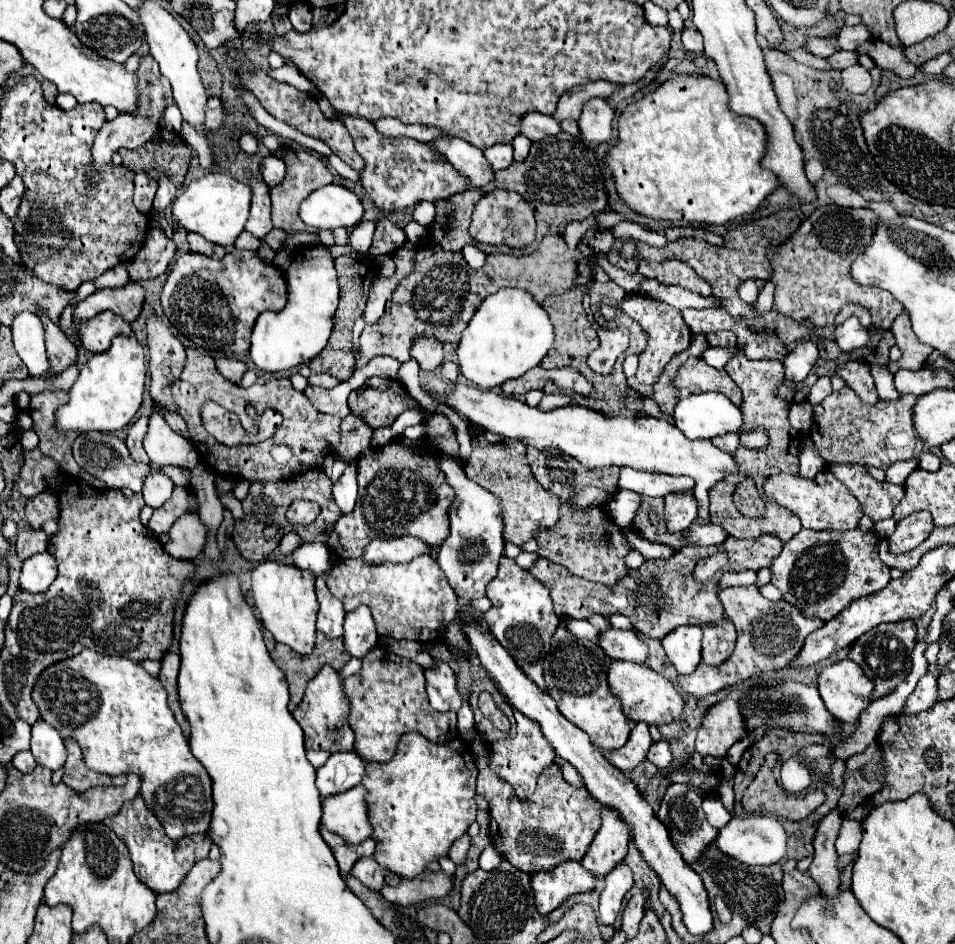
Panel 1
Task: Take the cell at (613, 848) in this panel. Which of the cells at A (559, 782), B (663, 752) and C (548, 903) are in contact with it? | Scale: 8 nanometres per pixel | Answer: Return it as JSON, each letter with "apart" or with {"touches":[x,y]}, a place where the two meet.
{"A":{"touches":[595,835]},"B":"apart","C":{"touches":[588,871]}}

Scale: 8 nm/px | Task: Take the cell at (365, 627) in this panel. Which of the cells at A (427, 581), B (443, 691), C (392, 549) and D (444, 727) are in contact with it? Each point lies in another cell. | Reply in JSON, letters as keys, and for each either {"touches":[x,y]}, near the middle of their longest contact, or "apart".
{"A":{"touches":[371,616]},"B":"apart","C":"apart","D":{"touches":[369,651]}}

